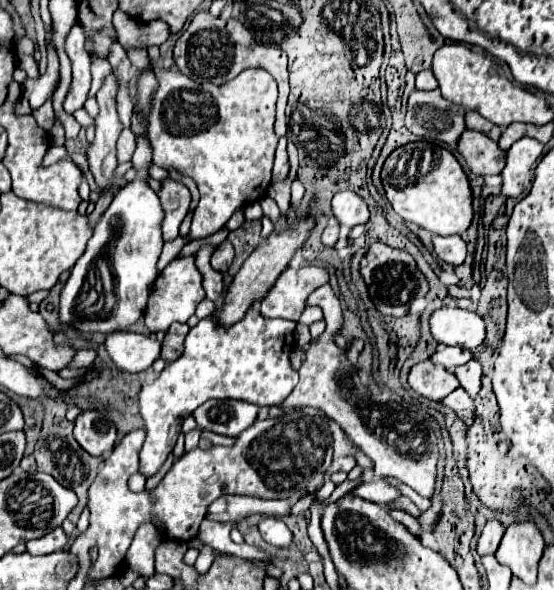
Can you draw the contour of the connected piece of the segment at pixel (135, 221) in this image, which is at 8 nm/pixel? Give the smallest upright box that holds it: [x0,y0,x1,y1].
[60,136,164,334]

